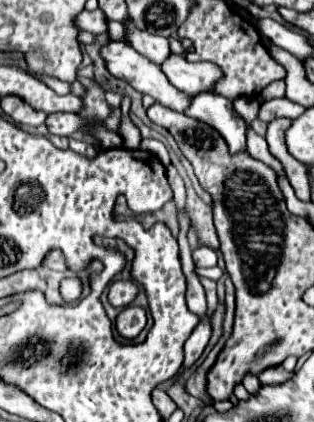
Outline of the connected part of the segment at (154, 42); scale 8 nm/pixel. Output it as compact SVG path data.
M126 22L126 28L128 28L128 42L132 44L132 48L138 50L148 60L152 60L154 64L162 64L170 56L166 38L154 36L146 30L138 30L138 28L134 28L132 22Z

